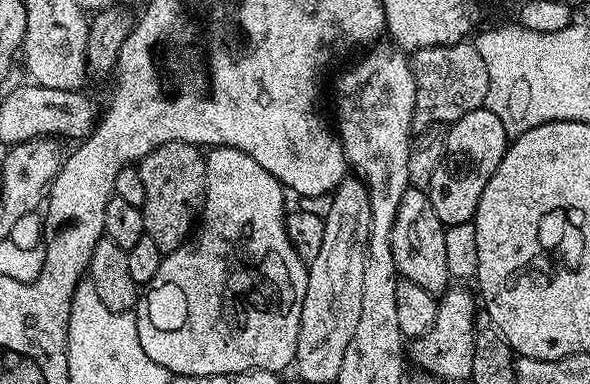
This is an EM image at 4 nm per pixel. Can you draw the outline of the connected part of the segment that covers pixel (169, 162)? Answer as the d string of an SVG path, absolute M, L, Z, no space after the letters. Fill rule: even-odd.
M170 141L166 145L151 151L145 159L139 160L138 170L142 184L145 186L145 201L142 206L144 234L150 237L150 241L154 241L154 245L158 245L158 249L162 253L178 249L183 243L188 242L204 210L206 173L208 172L208 161L205 152L194 143Z

